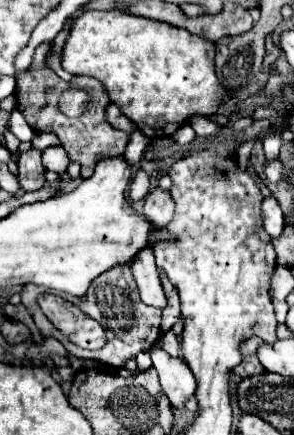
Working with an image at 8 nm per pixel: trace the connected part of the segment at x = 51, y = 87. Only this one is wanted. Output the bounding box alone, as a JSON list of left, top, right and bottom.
[17,67,129,179]

